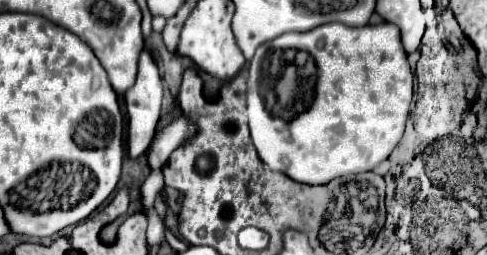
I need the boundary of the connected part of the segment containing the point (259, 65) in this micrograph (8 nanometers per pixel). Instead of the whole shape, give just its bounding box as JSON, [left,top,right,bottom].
[248,22,414,184]

